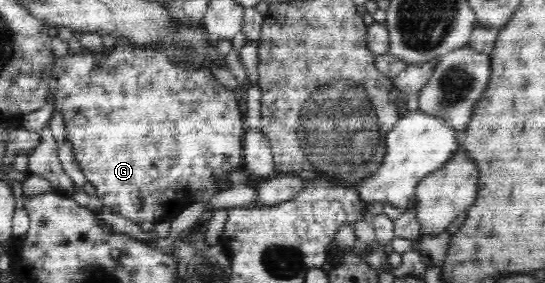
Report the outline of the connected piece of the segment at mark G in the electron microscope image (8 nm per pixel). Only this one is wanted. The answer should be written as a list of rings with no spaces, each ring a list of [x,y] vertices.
[[[116,38],[113,47],[105,48],[102,53],[90,52],[86,49],[83,53],[74,53],[65,58],[56,58],[54,65],[47,72],[50,90],[48,100],[54,100],[54,112],[61,113],[64,118],[66,136],[65,139],[72,144],[74,155],[79,161],[87,183],[95,187],[96,195],[104,203],[103,209],[114,214],[120,214],[132,223],[160,223],[160,221],[172,222],[172,218],[184,211],[186,207],[196,203],[198,191],[212,191],[219,183],[220,175],[228,175],[230,171],[242,170],[243,163],[243,136],[246,133],[244,125],[244,110],[240,102],[237,102],[232,91],[224,87],[216,87],[208,75],[192,75],[192,71],[184,71],[184,67],[176,67],[176,63],[168,63],[164,55],[156,55],[156,51],[140,51],[140,46],[133,43],[120,43]]]

